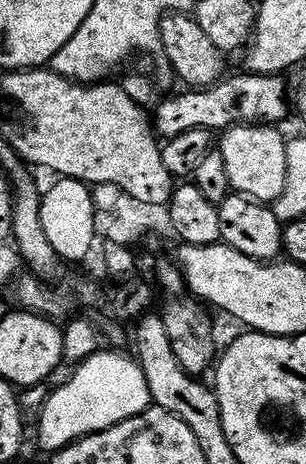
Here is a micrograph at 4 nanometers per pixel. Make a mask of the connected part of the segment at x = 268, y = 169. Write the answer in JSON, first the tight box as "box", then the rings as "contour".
{"box":[218,122,286,202],"contour":[[[263,122],[238,124],[219,137],[218,151],[226,162],[226,178],[230,178],[232,192],[257,202],[271,202],[282,194],[286,182],[286,136],[279,127]]]}

